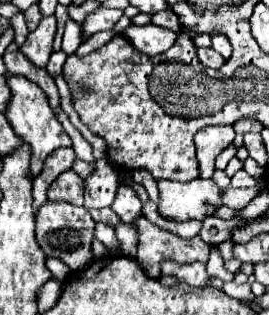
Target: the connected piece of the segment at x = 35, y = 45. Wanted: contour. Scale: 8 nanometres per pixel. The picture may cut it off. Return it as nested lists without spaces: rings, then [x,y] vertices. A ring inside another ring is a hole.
[[[47,16],[41,20],[37,30],[29,32],[27,40],[21,46],[21,52],[37,66],[45,68],[49,62],[49,56],[53,52],[53,38],[57,32],[57,22],[53,16]]]

